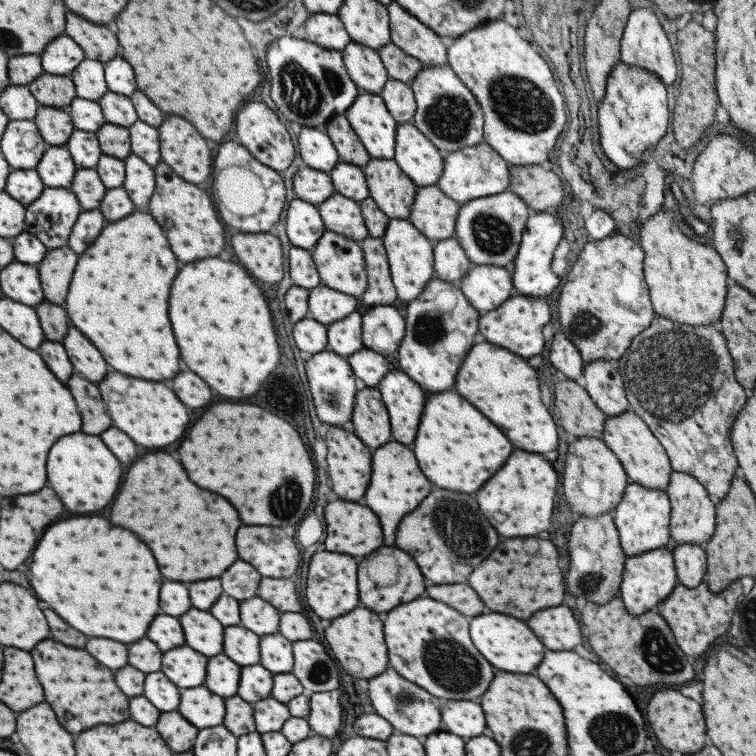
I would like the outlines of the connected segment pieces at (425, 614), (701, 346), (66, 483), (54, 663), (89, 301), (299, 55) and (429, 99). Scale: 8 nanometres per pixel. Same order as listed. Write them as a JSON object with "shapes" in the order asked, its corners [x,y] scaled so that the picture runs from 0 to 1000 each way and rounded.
{"shapes":[[[[549,791],[544,796],[528,799],[509,812],[507,820],[507,841],[515,862],[515,881],[541,902],[549,902],[554,910],[582,926],[626,926],[636,921],[649,899],[649,881],[644,873],[626,857],[618,839],[618,817],[607,810],[597,807],[586,796],[575,796],[570,791]]],[[[869,417],[856,437],[840,443],[829,463],[812,480],[821,495],[831,542],[837,544],[874,586],[890,623],[903,623],[930,642],[944,661],[956,660],[964,635],[972,627],[972,603],[967,598],[964,569],[972,548],[985,532],[985,519],[971,499],[970,478],[956,443],[943,430],[909,430]]],[[[91,574],[78,579],[62,601],[62,640],[94,677],[120,677],[142,669],[157,643],[160,616],[128,577]]],[[[57,847],[41,860],[46,878],[46,894],[57,907],[60,929],[75,947],[75,955],[94,971],[102,971],[126,958],[155,958],[171,950],[168,921],[157,915],[149,902],[149,892],[131,881],[112,860],[89,857],[78,849]]],[[[179,278],[163,291],[142,296],[126,320],[102,341],[99,360],[86,392],[91,426],[134,466],[136,476],[160,495],[192,503],[221,503],[237,489],[237,468],[221,423],[221,389],[226,370],[234,362],[234,344],[226,336],[218,307],[200,291],[197,283]]],[[[369,50],[353,61],[356,130],[364,143],[384,161],[417,168],[431,164],[439,155],[455,151],[476,119],[462,103],[446,66],[430,66],[403,50]]],[[[594,86],[560,89],[536,111],[544,118],[550,140],[544,163],[575,196],[590,204],[639,188],[632,135]]]]}

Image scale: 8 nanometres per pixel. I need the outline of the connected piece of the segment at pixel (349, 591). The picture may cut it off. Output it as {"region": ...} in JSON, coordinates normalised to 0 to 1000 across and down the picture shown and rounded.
{"region":[[[419,730],[417,735],[411,735],[409,754],[406,754],[403,794],[422,817],[440,820],[446,815],[459,812],[475,799],[472,780],[470,780],[470,751],[472,751],[472,743],[459,733]]]}

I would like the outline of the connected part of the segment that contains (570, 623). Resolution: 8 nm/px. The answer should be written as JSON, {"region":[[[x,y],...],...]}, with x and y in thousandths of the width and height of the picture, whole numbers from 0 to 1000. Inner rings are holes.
{"region":[[[731,802],[708,810],[697,828],[726,860],[755,860],[769,849],[763,820],[750,802]]]}

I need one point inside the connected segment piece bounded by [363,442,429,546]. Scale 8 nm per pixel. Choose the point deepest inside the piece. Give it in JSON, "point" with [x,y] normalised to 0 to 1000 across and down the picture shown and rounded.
{"point":[524,644]}

